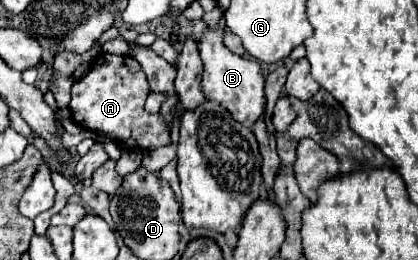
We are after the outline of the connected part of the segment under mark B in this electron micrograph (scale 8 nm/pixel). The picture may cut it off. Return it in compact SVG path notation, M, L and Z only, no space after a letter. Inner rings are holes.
M225 18L219 20L217 28L207 26L203 30L203 36L199 40L199 52L205 64L201 90L207 98L223 104L233 114L233 118L237 118L237 122L251 128L251 124L261 116L263 106L265 106L265 94L263 94L265 78L263 78L259 62L235 56L227 46L223 46L225 44L223 36L225 36Z

